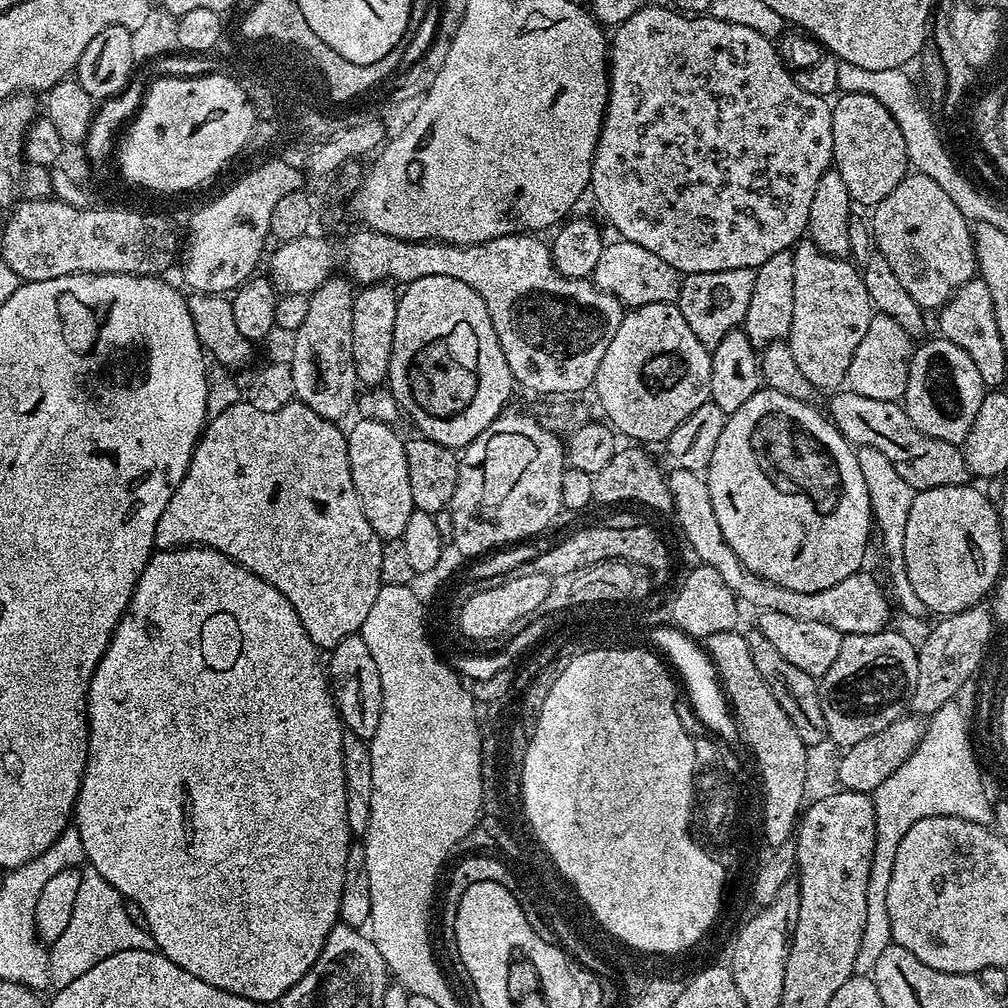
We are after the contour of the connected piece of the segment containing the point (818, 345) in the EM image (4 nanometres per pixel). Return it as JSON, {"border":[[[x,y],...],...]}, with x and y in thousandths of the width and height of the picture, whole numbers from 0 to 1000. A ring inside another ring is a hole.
{"border":[[[797,241],[785,247],[788,256],[788,315],[780,339],[788,351],[788,359],[792,359],[792,367],[800,371],[800,376],[811,387],[829,387],[841,376],[843,355],[847,355],[851,339],[855,339],[859,327],[863,327],[863,315],[867,313],[867,307],[863,292],[859,292],[854,267],[844,257],[820,254],[818,250],[812,248],[810,242]]]}

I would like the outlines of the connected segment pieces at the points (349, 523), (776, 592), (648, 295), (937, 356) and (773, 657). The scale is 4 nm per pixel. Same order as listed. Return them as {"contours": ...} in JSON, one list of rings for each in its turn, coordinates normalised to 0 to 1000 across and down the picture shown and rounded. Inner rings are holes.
{"contours":[[[[243,399],[232,401],[226,406],[221,407],[215,414],[209,415],[205,418],[204,424],[194,438],[194,445],[190,448],[190,457],[185,466],[185,470],[181,474],[181,478],[176,480],[173,490],[169,494],[169,498],[165,502],[165,506],[161,506],[161,514],[157,514],[157,522],[153,526],[153,534],[155,535],[154,543],[162,546],[164,544],[182,544],[184,542],[201,542],[204,544],[211,544],[220,550],[224,550],[229,556],[234,557],[242,563],[247,563],[249,567],[256,573],[260,573],[264,577],[268,577],[268,581],[272,581],[272,585],[276,585],[284,593],[284,597],[288,597],[288,601],[292,601],[292,605],[296,609],[296,613],[300,617],[300,621],[304,625],[304,629],[308,633],[308,637],[312,637],[313,642],[318,645],[327,645],[335,637],[339,637],[339,633],[344,631],[354,630],[359,621],[359,617],[363,617],[363,609],[367,609],[367,604],[371,601],[371,593],[375,593],[379,589],[379,580],[377,574],[379,573],[379,546],[381,540],[377,532],[371,530],[371,526],[367,522],[367,518],[363,518],[363,510],[359,510],[359,498],[355,498],[355,486],[351,486],[351,474],[347,470],[347,454],[345,453],[345,434],[342,426],[336,420],[319,415],[315,411],[312,411],[312,407],[308,407],[308,403],[299,401],[297,399],[289,399],[284,403],[280,403],[278,407],[273,407],[272,410],[264,410],[263,408],[252,407],[252,404]]],[[[668,463],[666,467],[667,469],[662,469],[661,475],[667,491],[669,513],[671,512],[672,518],[675,519],[684,542],[690,547],[691,557],[712,565],[712,569],[716,569],[716,577],[724,581],[731,596],[738,598],[739,595],[740,598],[747,599],[750,605],[781,609],[784,613],[796,613],[799,617],[819,617],[837,631],[867,629],[882,622],[881,610],[885,605],[887,607],[882,588],[861,568],[861,565],[843,569],[843,573],[835,573],[831,581],[823,581],[823,585],[811,587],[780,585],[780,581],[765,579],[762,575],[757,575],[744,565],[740,565],[728,550],[728,546],[724,546],[724,542],[716,534],[716,526],[712,526],[712,514],[708,514],[708,502],[704,502],[701,475],[695,469],[686,468],[680,464]]],[[[614,236],[608,239],[608,242],[607,239],[600,241],[597,256],[593,256],[593,264],[587,269],[586,281],[613,296],[623,308],[646,302],[670,302],[675,291],[676,271],[671,270],[665,260],[653,256],[653,252],[633,244],[633,240]]],[[[936,335],[928,336],[918,336],[918,341],[906,348],[895,400],[903,419],[907,419],[915,431],[955,441],[958,431],[962,431],[962,423],[966,423],[970,406],[974,404],[978,386],[974,371],[966,364],[966,355],[962,355],[954,343],[946,343],[946,339]]],[[[746,625],[741,628],[741,632],[748,662],[752,664],[752,669],[756,669],[760,681],[764,681],[764,688],[768,688],[772,700],[780,704],[780,712],[788,716],[788,724],[792,724],[792,732],[803,742],[818,737],[821,734],[821,721],[819,712],[815,708],[811,672],[800,669],[800,665],[792,665],[792,661],[780,657],[780,653],[776,653],[776,649],[772,649],[772,644],[761,635],[760,629]]]]}

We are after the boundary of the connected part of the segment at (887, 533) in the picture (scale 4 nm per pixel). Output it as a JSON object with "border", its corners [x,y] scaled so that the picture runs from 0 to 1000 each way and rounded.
{"border":[[[852,443],[849,447],[851,462],[854,463],[855,474],[859,477],[860,490],[863,492],[866,519],[868,520],[871,536],[875,538],[877,550],[880,553],[881,567],[885,583],[883,585],[890,602],[903,613],[920,612],[921,606],[915,593],[907,586],[903,578],[898,562],[898,534],[899,519],[903,512],[903,504],[906,502],[908,485],[901,478],[896,477],[887,460],[874,447],[865,443]]]}

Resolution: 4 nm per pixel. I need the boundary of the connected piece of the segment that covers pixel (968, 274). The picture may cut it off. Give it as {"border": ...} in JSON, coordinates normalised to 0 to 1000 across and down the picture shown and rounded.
{"border":[[[906,170],[895,181],[891,181],[891,185],[887,185],[887,188],[883,188],[873,202],[868,203],[866,210],[869,211],[863,214],[863,225],[868,249],[879,256],[879,260],[883,260],[887,273],[913,306],[936,306],[949,288],[969,273],[965,223],[954,212],[954,208],[946,204],[946,196],[942,196],[942,192],[938,192],[938,188],[935,188],[927,177],[919,177],[915,172]]]}

